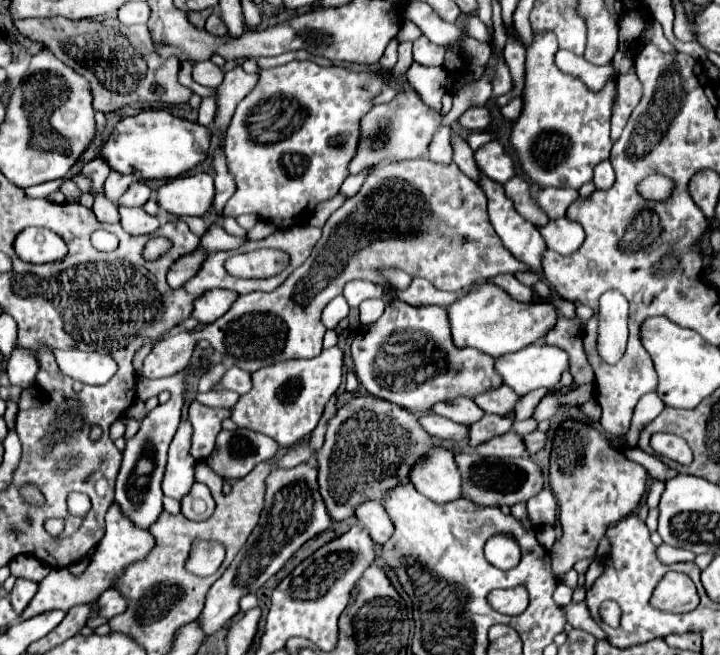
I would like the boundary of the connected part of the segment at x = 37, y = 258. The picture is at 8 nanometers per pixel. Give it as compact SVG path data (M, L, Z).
M24 228L14 240L14 252L30 264L46 264L66 256L64 240L46 228Z

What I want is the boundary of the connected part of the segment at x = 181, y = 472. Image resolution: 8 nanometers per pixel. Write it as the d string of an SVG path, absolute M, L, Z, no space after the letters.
M186 422L180 424L170 450L168 450L168 464L162 478L162 492L174 500L180 500L194 482L194 462L188 448L190 448L192 426Z

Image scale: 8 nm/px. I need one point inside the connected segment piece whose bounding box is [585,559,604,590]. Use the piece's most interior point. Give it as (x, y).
(596, 568)

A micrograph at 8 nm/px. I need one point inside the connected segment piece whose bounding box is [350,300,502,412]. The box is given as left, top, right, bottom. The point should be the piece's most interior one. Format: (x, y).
(447, 372)

